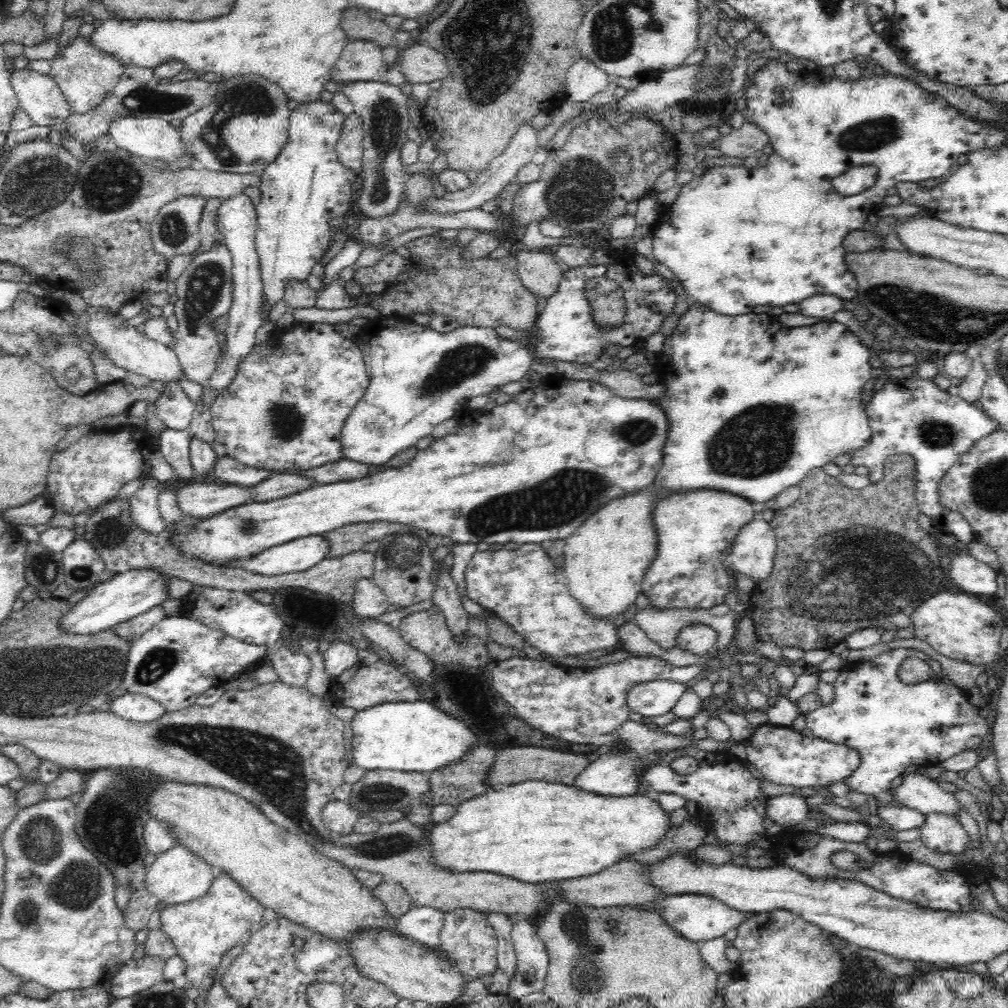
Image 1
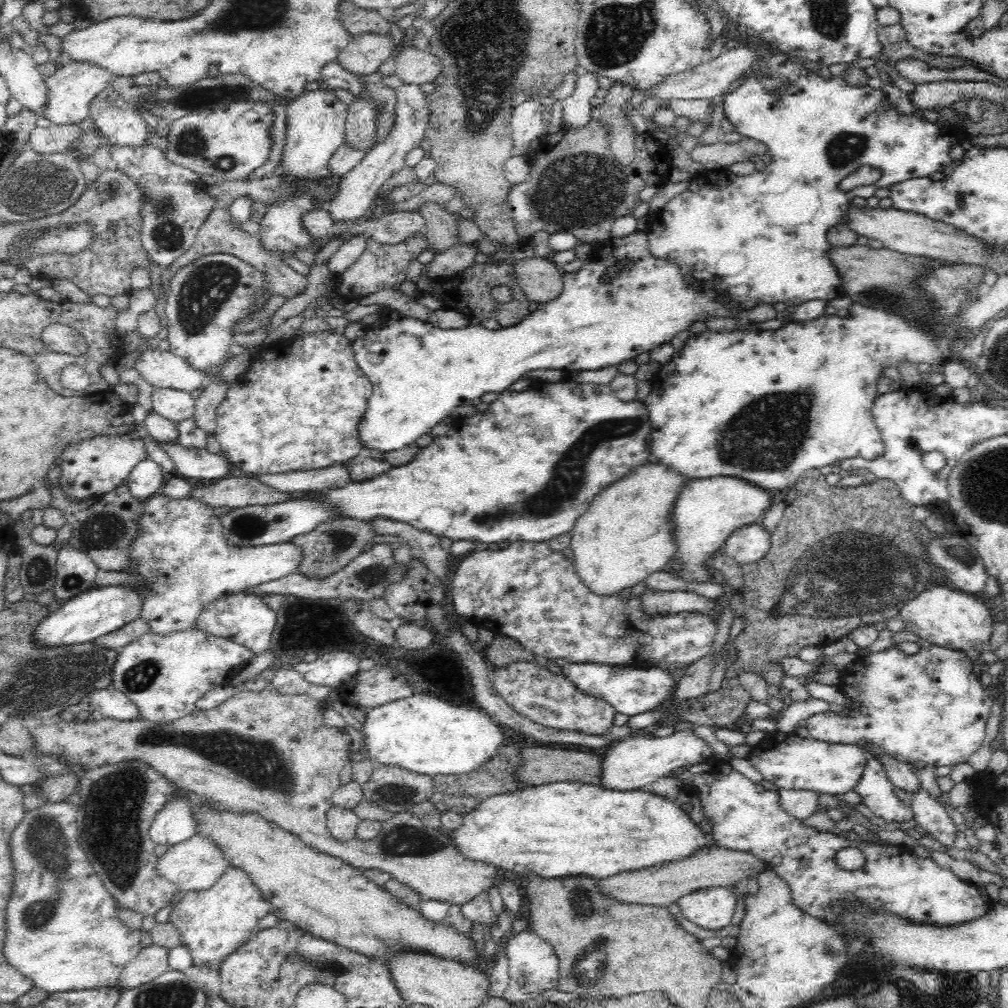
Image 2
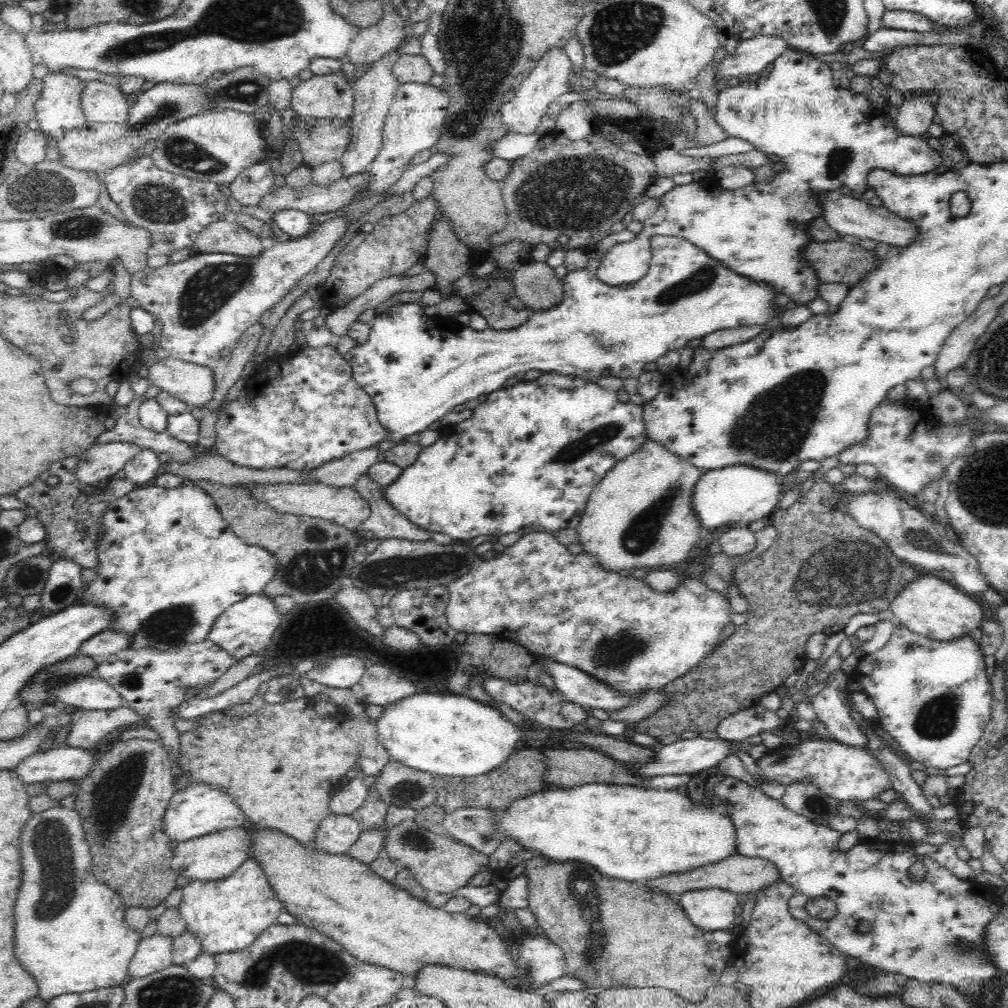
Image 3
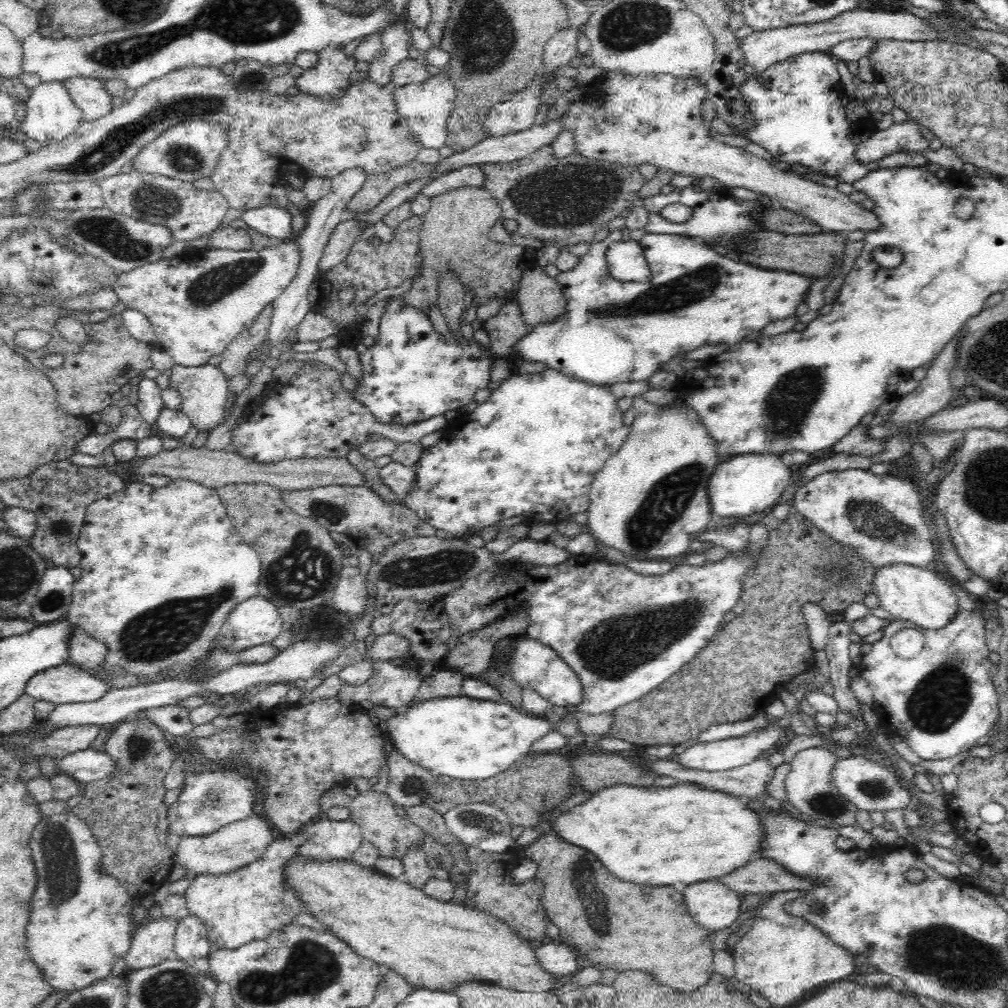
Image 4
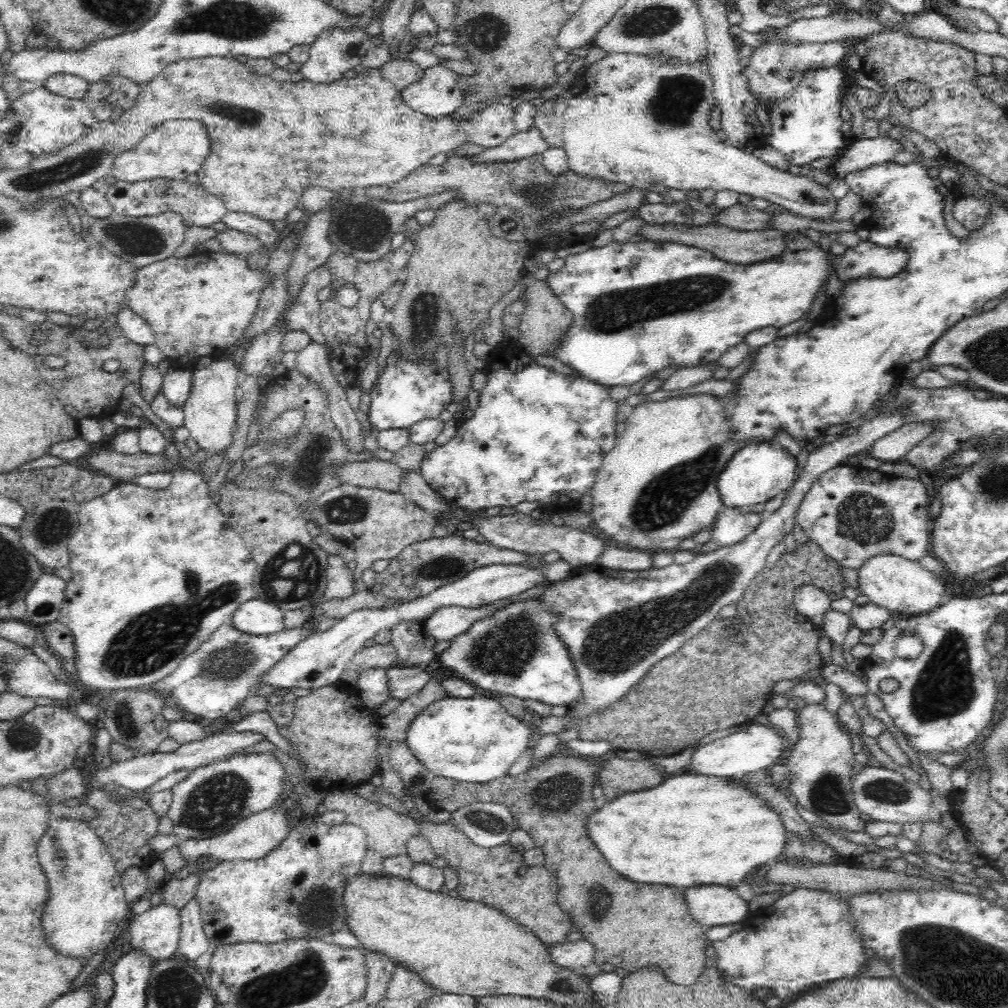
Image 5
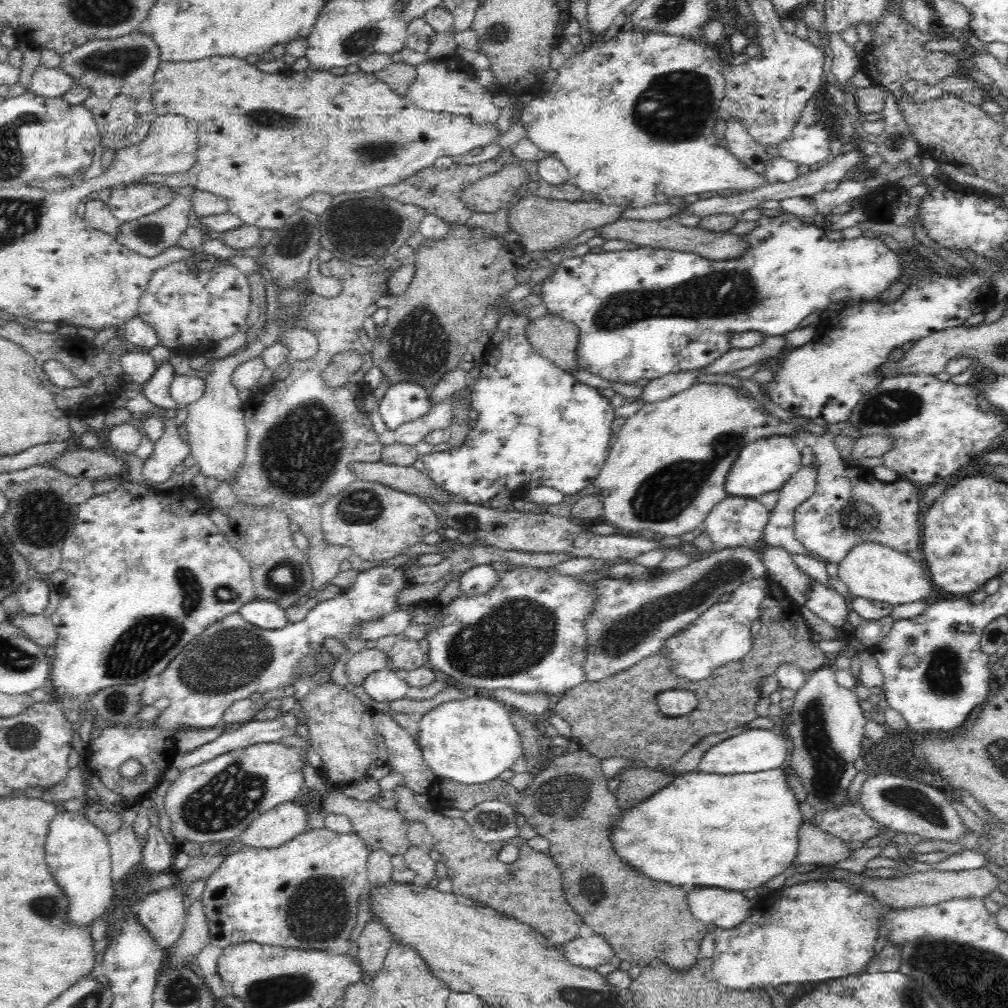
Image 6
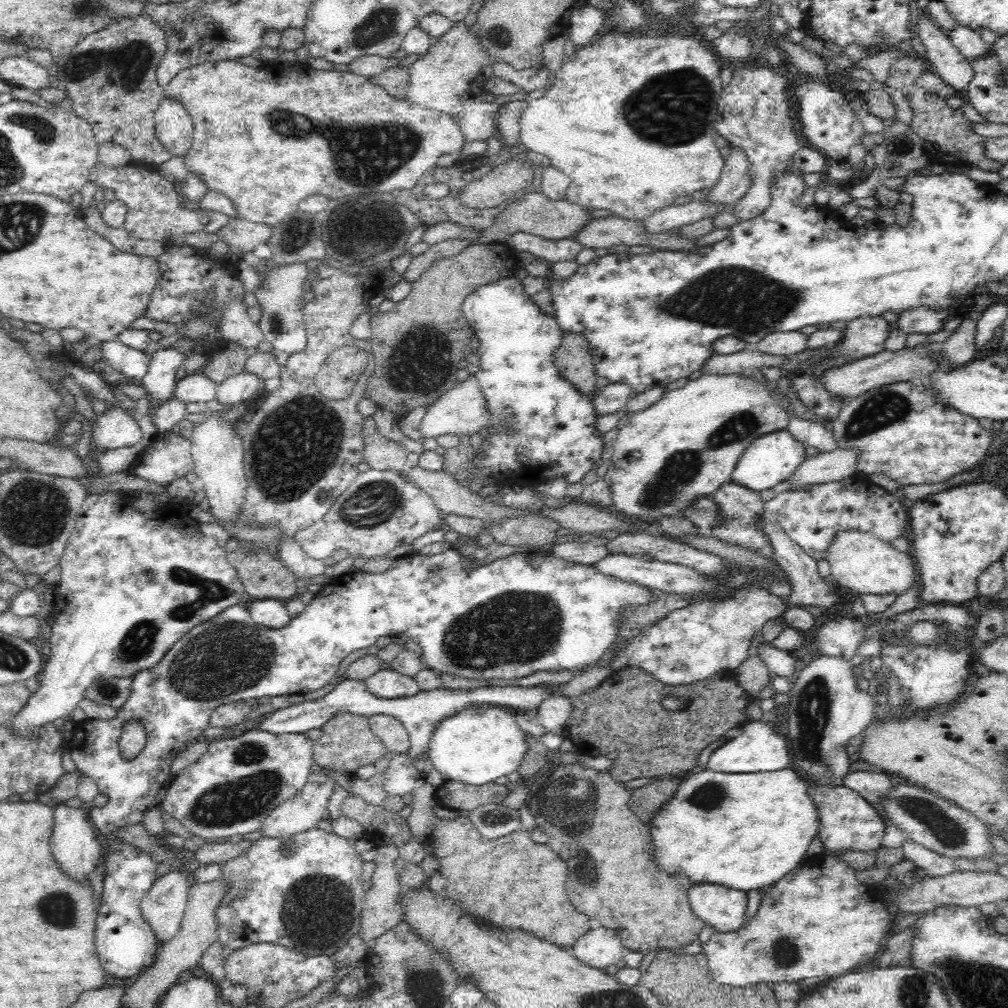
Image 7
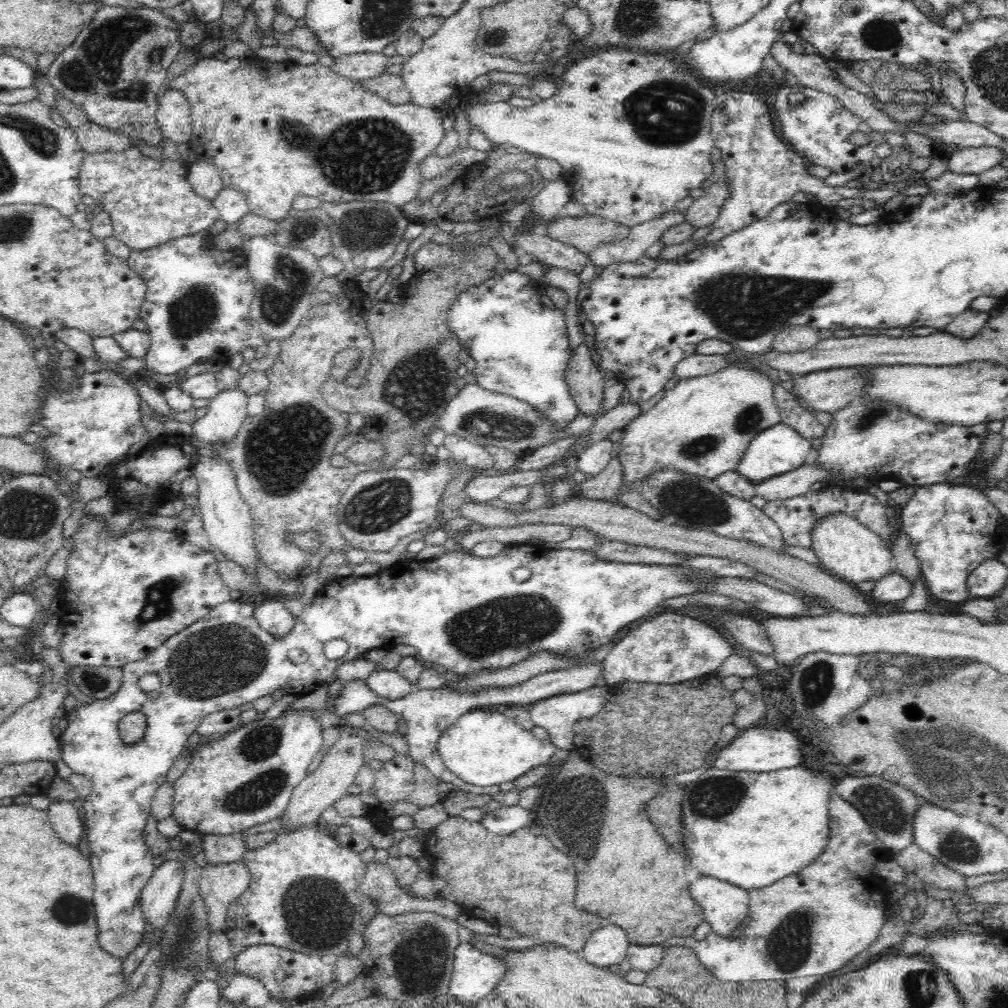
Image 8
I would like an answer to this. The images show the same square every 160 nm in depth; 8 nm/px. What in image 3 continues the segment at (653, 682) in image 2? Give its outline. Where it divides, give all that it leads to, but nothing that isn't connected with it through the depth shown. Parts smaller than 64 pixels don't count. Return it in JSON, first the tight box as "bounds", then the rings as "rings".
{"bounds":[533,656,635,712],"rings":[[[535,656],[533,663],[538,664],[540,672],[546,672],[552,677],[555,690],[564,695],[566,701],[583,709],[600,708],[603,711],[614,712],[635,699],[634,695],[620,695],[579,668],[556,662],[550,657]]]}

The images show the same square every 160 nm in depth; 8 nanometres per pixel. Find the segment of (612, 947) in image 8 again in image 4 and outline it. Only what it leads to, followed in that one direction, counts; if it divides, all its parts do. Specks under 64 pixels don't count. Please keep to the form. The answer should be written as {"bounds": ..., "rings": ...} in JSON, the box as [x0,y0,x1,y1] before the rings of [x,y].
{"bounds":[535,941,582,977],"rings":[[[560,941],[543,944],[535,950],[535,953],[541,967],[554,976],[562,977],[570,973],[576,974],[582,966],[576,951]]]}

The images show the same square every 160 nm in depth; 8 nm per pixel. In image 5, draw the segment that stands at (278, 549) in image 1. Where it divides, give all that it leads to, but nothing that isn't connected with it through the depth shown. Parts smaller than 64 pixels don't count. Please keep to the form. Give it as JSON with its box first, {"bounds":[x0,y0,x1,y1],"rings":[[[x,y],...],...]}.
{"bounds":[57,384,256,696],"rings":[[[133,384],[124,387],[122,392],[122,400],[130,404],[142,405],[143,414],[149,418],[154,427],[158,427],[166,438],[166,446],[164,452],[168,454],[171,461],[175,462],[176,470],[172,472],[171,483],[160,490],[152,490],[134,483],[120,483],[102,496],[97,496],[88,502],[85,502],[79,511],[76,532],[70,536],[68,541],[69,562],[67,568],[71,572],[70,581],[66,582],[64,588],[64,600],[60,606],[59,616],[57,618],[60,623],[66,625],[72,633],[72,643],[74,643],[74,665],[76,666],[76,675],[80,683],[86,686],[87,690],[94,696],[102,695],[116,690],[124,689],[149,689],[154,682],[162,680],[164,676],[168,676],[170,672],[176,670],[178,664],[185,660],[189,655],[198,648],[198,644],[202,644],[204,640],[208,640],[208,636],[222,624],[231,622],[233,612],[244,602],[256,599],[255,588],[253,587],[253,578],[255,575],[256,565],[254,559],[242,538],[232,529],[226,521],[226,518],[219,510],[219,506],[212,501],[208,493],[206,482],[202,480],[199,473],[188,470],[186,468],[187,460],[182,458],[180,451],[172,444],[173,433],[160,418],[152,412],[150,404],[143,403],[143,397],[140,391],[136,390]]]}

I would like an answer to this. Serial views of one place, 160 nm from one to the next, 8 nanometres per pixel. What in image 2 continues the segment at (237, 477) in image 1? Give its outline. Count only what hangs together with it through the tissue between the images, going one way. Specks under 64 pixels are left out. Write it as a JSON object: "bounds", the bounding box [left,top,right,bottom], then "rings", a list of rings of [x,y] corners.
{"bounds":[155,441,238,482],"rings":[[[155,441],[169,455],[174,470],[180,477],[196,478],[202,482],[214,482],[217,479],[238,474],[237,470],[220,453],[210,453],[205,449],[188,449],[177,443]]]}

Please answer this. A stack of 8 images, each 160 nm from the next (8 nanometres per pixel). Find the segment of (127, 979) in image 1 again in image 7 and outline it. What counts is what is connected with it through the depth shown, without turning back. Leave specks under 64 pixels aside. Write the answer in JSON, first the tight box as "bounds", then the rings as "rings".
{"bounds":[141,869,190,945],"rings":[[[171,869],[154,880],[141,900],[141,916],[151,926],[159,945],[167,943],[180,930],[190,888],[187,877]]]}

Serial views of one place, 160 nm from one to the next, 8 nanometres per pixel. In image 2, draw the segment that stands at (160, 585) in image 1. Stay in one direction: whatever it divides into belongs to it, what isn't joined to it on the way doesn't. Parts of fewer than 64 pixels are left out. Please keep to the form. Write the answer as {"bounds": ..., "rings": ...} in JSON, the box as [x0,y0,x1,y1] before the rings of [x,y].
{"bounds":[34,585,142,650],"rings":[[[128,585],[94,586],[70,600],[59,603],[59,608],[47,614],[34,628],[34,645],[41,650],[54,647],[69,647],[77,644],[92,643],[93,640],[122,628],[125,624],[138,619],[142,608],[142,599]]]}

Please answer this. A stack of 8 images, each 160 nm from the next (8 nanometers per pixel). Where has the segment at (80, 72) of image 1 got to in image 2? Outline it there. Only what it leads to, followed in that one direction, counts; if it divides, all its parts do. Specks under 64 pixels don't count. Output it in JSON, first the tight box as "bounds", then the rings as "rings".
{"bounds":[42,61,114,126],"rings":[[[66,61],[54,74],[46,80],[46,106],[42,108],[42,117],[54,126],[70,126],[82,122],[89,117],[90,100],[110,84],[114,76],[106,69],[92,63]]]}

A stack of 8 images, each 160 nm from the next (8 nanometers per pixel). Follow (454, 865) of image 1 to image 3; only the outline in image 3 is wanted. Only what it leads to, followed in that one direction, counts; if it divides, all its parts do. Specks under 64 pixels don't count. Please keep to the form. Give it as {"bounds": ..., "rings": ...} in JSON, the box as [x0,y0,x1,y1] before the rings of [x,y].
{"bounds":[492,784,738,883],"rings":[[[583,784],[560,790],[548,788],[532,796],[516,799],[505,811],[492,811],[501,834],[516,838],[520,847],[534,848],[552,862],[588,862],[604,876],[641,883],[636,880],[644,882],[716,864],[734,856],[738,850],[736,829],[727,814],[704,808],[702,804],[692,804],[688,796],[682,796],[676,790],[664,792],[622,784]]]}

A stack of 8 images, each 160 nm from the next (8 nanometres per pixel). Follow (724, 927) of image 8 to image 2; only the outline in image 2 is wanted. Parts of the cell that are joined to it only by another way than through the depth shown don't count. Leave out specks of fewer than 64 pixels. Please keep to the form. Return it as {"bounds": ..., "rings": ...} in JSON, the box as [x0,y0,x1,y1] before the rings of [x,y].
{"bounds":[677,887,737,930],"rings":[[[724,887],[696,890],[677,900],[681,913],[706,930],[728,926],[736,912],[737,892]]]}

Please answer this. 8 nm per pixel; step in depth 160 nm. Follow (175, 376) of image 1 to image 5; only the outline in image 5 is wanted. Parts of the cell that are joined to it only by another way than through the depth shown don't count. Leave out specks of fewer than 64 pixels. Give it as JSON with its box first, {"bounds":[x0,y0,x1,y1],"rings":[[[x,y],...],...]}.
{"bounds":[183,356,242,456],"rings":[[[232,356],[224,360],[213,361],[203,370],[197,369],[192,376],[192,392],[183,408],[183,426],[188,428],[190,438],[196,442],[200,450],[208,452],[208,456],[216,456],[228,448],[233,443],[233,435],[236,430],[236,420],[238,418],[236,389],[242,379],[240,370],[237,369],[236,363]]]}

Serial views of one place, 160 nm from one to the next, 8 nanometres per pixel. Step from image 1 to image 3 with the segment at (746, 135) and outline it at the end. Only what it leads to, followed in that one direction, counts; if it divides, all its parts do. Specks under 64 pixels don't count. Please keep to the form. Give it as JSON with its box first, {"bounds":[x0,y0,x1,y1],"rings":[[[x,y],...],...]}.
{"bounds":[651,148,710,179],"rings":[[[661,148],[651,154],[654,161],[654,179],[673,178],[675,175],[688,174],[696,170],[710,172],[710,159],[695,159],[684,156],[673,148]]]}

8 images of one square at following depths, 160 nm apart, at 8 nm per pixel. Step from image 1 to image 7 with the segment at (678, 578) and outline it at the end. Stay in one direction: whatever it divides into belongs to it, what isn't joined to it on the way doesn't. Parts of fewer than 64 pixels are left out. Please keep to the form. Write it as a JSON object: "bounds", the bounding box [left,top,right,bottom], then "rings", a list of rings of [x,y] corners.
{"bounds":[731,429,807,493],"rings":[[[786,429],[760,436],[760,439],[754,440],[742,453],[731,474],[731,480],[757,493],[766,488],[774,488],[776,484],[784,482],[807,459],[805,448],[806,446],[792,437]]]}

